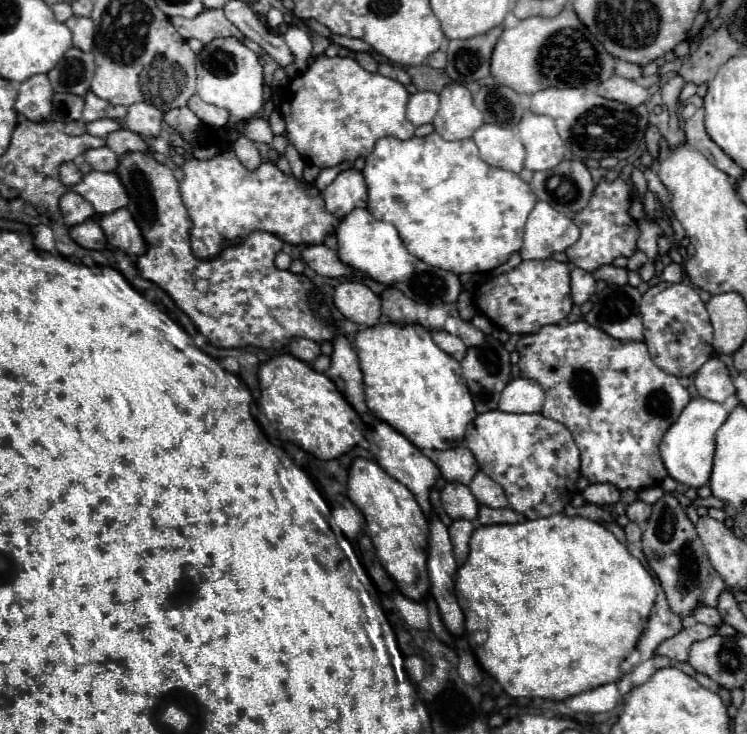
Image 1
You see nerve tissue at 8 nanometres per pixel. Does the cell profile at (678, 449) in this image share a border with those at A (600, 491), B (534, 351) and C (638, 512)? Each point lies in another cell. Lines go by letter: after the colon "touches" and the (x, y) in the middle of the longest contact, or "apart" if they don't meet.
A: apart
B: touches (663, 436)
C: apart

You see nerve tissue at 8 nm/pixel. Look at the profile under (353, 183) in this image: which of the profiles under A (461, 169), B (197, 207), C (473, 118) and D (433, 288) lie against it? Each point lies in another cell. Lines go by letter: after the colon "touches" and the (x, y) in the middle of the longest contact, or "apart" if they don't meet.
A: touches (366, 188)
B: touches (327, 209)
C: apart
D: touches (353, 209)

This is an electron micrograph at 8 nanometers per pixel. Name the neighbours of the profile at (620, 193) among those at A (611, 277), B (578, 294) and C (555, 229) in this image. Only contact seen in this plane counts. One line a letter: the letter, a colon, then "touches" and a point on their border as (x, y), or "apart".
A: touches (601, 266)
B: touches (582, 268)
C: touches (577, 238)

